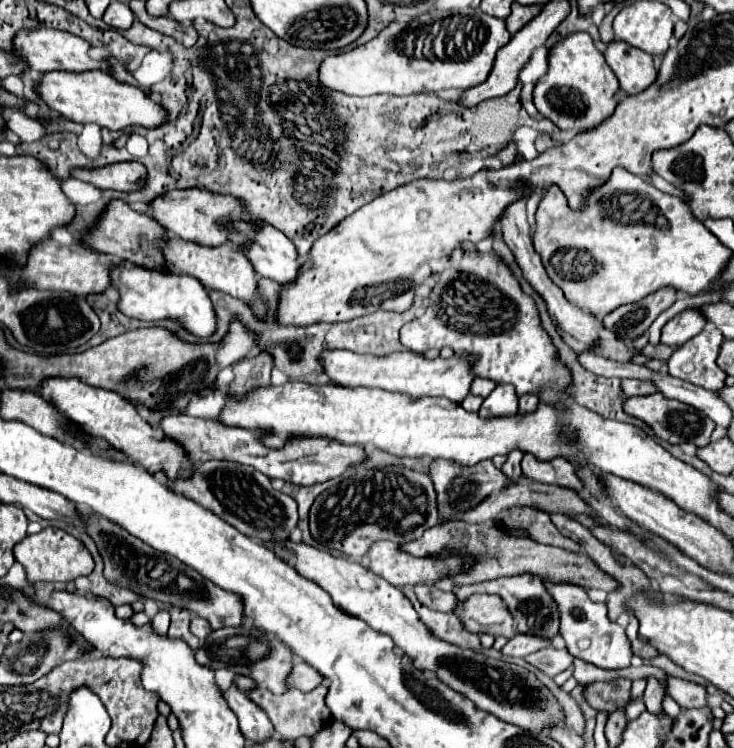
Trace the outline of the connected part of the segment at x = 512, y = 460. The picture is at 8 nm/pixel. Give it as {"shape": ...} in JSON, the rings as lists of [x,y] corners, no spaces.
{"shape":[[[516,451],[516,453],[508,453],[508,459],[506,459],[506,463],[502,465],[502,471],[504,471],[504,475],[508,475],[514,483],[520,479],[520,475],[522,475],[522,469],[520,469],[520,461],[522,461],[522,457],[524,457],[524,453],[520,453],[520,451]]]}

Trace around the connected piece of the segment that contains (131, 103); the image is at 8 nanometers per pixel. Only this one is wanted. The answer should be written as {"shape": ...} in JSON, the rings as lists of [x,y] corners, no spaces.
{"shape":[[[52,71],[44,73],[40,81],[36,81],[34,91],[40,99],[64,119],[74,123],[96,123],[106,129],[124,129],[126,125],[144,125],[144,127],[158,127],[164,123],[164,109],[154,103],[146,93],[138,87],[128,83],[120,83],[104,71],[88,71],[88,73],[64,73]]]}

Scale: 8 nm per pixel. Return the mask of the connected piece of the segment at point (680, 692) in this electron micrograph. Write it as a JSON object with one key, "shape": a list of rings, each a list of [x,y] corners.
{"shape":[[[668,677],[668,693],[684,709],[706,707],[706,695],[708,693],[704,691],[702,685],[696,685],[696,683],[690,683],[684,679],[676,679],[676,677]]]}

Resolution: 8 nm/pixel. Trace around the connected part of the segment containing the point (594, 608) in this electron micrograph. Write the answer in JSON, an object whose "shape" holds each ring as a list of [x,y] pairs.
{"shape":[[[542,581],[542,583],[558,605],[560,635],[566,641],[566,649],[574,657],[584,659],[604,669],[622,669],[630,665],[630,659],[632,659],[630,641],[624,633],[624,627],[608,621],[604,603],[592,601],[588,591],[580,585],[548,585],[548,581]]]}

